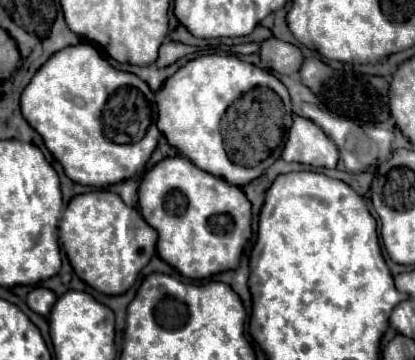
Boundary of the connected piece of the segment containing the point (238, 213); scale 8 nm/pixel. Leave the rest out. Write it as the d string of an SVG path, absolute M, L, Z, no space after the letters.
M167 157L143 175L139 211L159 233L159 257L189 279L235 269L243 243L251 237L251 203L241 187L197 169L185 157Z

